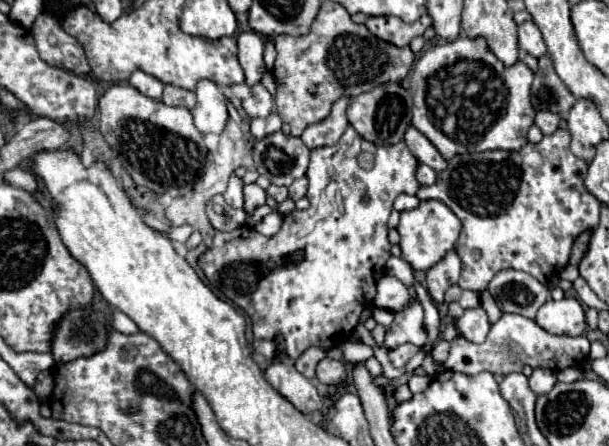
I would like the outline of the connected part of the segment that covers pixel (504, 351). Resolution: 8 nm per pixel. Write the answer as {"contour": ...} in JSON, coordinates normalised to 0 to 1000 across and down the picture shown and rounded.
{"contour":[[[826,704],[800,749],[800,762],[793,771],[777,771],[760,753],[750,753],[741,767],[741,794],[731,807],[734,830],[760,834],[760,839],[787,839],[793,830],[810,839],[836,839],[836,834],[856,834],[856,825],[865,816],[872,825],[901,825],[908,834],[928,830],[928,825],[951,825],[967,794],[967,762],[961,753],[908,753],[895,744],[878,717],[852,709],[852,704]]]}

